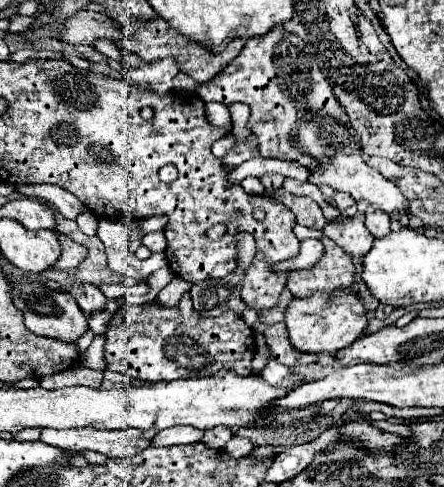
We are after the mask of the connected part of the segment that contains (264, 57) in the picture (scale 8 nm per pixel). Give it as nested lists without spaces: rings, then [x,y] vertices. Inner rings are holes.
[[[276,26],[270,34],[262,38],[250,38],[244,44],[242,52],[218,74],[218,78],[210,80],[196,88],[204,102],[218,100],[222,104],[230,102],[244,102],[250,106],[248,130],[258,138],[258,150],[264,158],[278,158],[278,160],[296,160],[308,170],[320,166],[316,158],[312,158],[298,142],[294,140],[292,132],[312,116],[332,118],[342,122],[342,106],[338,104],[332,86],[324,78],[318,64],[308,54],[306,46],[300,38],[290,36],[284,26]]]

